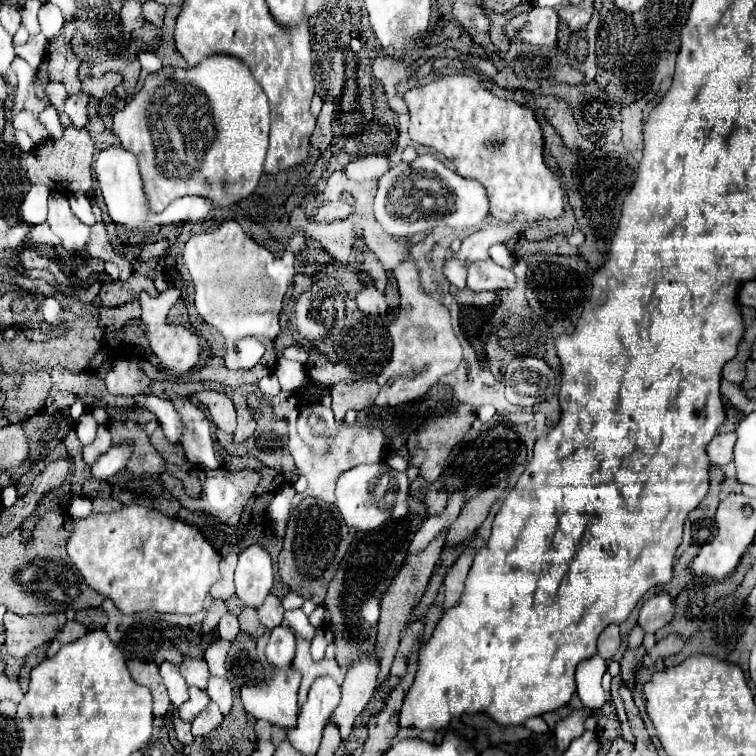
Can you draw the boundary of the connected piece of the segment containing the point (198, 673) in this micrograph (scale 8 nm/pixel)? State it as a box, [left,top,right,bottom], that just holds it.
[180,657,210,689]

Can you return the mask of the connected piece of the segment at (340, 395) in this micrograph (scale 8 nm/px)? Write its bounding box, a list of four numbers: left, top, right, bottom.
[330,381,378,421]

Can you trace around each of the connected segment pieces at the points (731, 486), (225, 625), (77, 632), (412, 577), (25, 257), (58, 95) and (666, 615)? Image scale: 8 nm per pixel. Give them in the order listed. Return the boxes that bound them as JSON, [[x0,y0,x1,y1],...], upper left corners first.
[[720,478,742,500],[218,613,240,641],[48,621,86,657],[376,533,444,689],[20,249,68,285],[46,81,71,127],[638,593,674,633]]

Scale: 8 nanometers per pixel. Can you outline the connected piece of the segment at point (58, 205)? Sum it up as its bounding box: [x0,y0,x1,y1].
[48,195,90,251]

